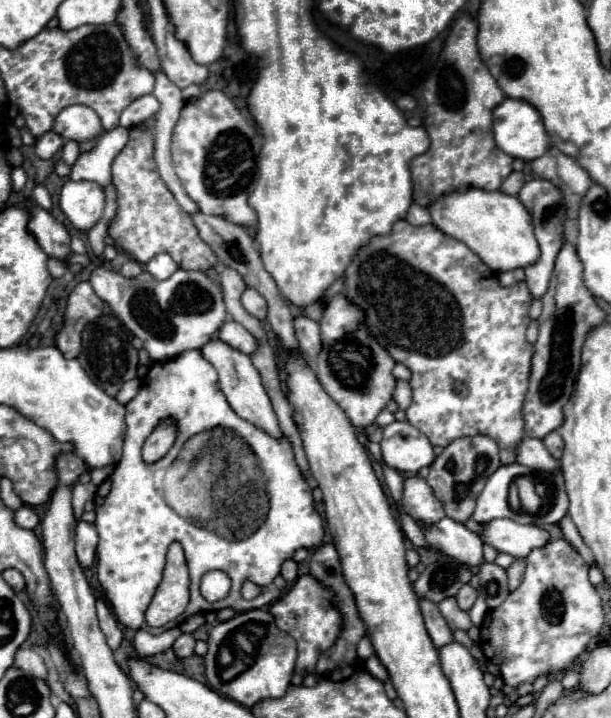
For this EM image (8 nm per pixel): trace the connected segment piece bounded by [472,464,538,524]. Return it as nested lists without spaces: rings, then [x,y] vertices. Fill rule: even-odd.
[[[522,464],[500,466],[490,476],[484,490],[480,492],[472,518],[478,524],[486,524],[486,522],[490,522],[494,518],[510,518],[510,520],[516,520],[520,524],[538,522],[538,516],[526,514],[526,512],[514,512],[510,508],[510,504],[508,504],[508,488],[510,488],[512,480],[518,478],[518,476],[524,476],[524,474],[530,474],[530,468],[526,468]]]

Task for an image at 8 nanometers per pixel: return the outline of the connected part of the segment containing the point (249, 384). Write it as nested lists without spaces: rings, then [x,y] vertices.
[[[210,340],[210,342],[206,342],[206,344],[200,348],[200,352],[202,352],[202,356],[216,368],[218,378],[220,378],[220,390],[224,392],[224,396],[226,396],[228,404],[232,406],[232,410],[234,410],[240,418],[252,422],[254,426],[266,430],[268,434],[272,434],[272,436],[282,436],[280,426],[278,426],[278,420],[276,420],[276,414],[274,414],[272,404],[270,404],[270,398],[268,398],[268,394],[266,394],[266,390],[264,390],[264,386],[262,386],[260,372],[252,366],[250,356],[244,354],[244,352],[240,352],[240,350],[236,350],[236,348],[232,348],[232,346],[228,346],[228,344],[222,342],[222,340]]]

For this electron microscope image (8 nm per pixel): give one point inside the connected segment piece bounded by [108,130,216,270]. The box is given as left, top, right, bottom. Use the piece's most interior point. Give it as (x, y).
(148, 221)

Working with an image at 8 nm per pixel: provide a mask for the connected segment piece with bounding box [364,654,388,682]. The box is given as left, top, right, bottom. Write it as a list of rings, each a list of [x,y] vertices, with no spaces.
[[[374,654],[364,662],[364,668],[366,668],[366,672],[368,672],[370,676],[374,676],[374,678],[378,678],[378,680],[382,680],[382,682],[388,680],[386,668],[380,664],[380,660],[378,660]]]

